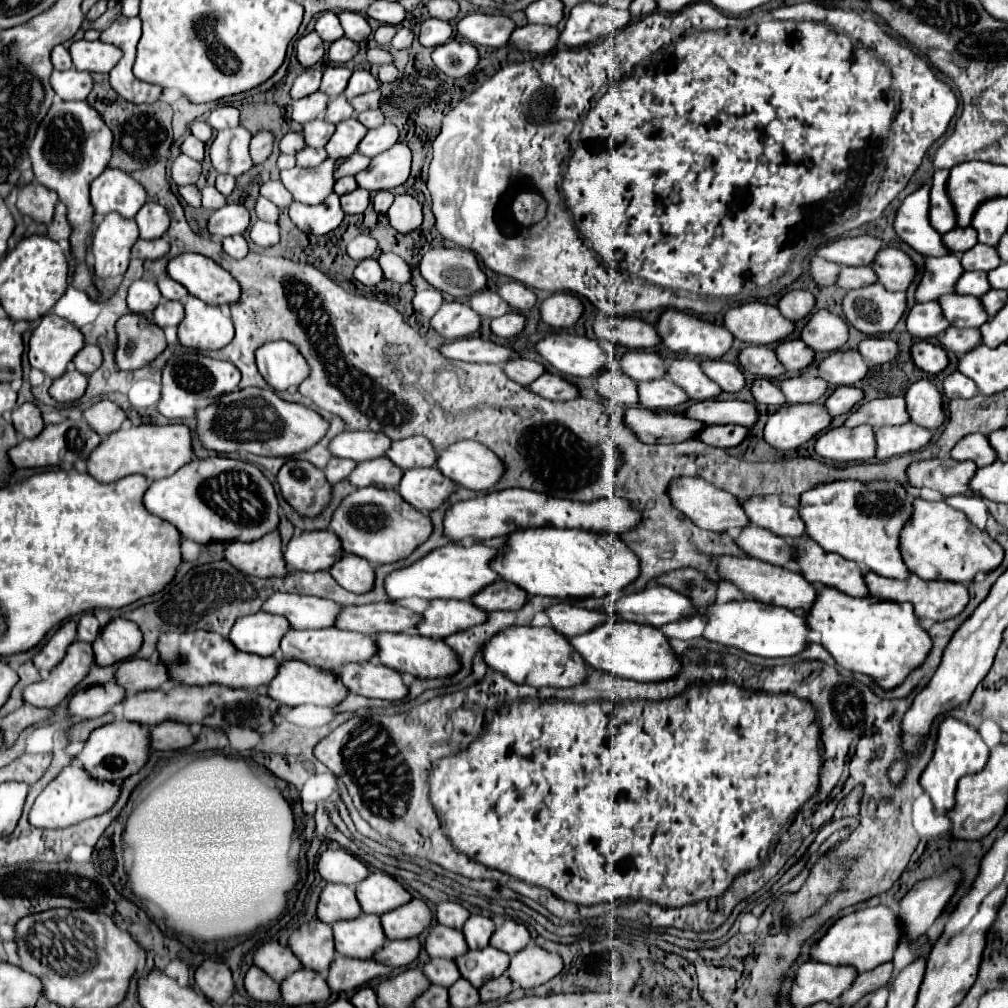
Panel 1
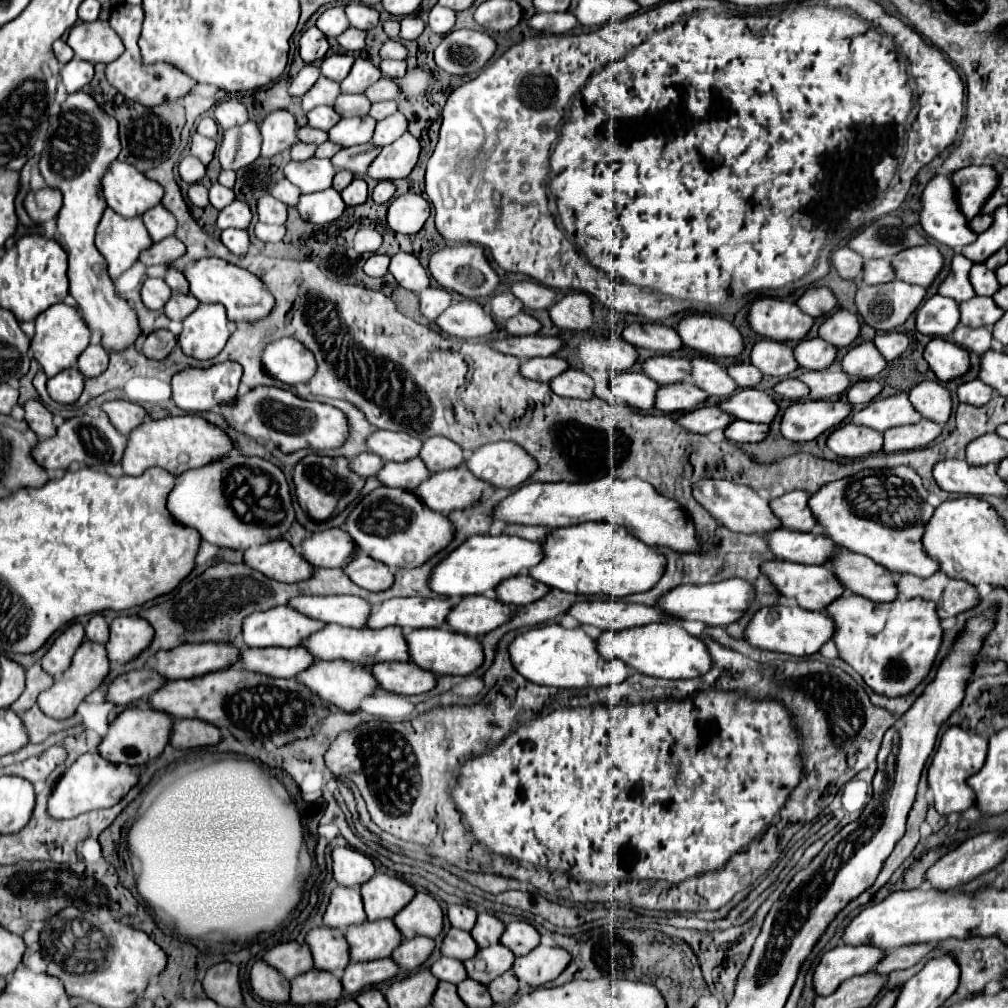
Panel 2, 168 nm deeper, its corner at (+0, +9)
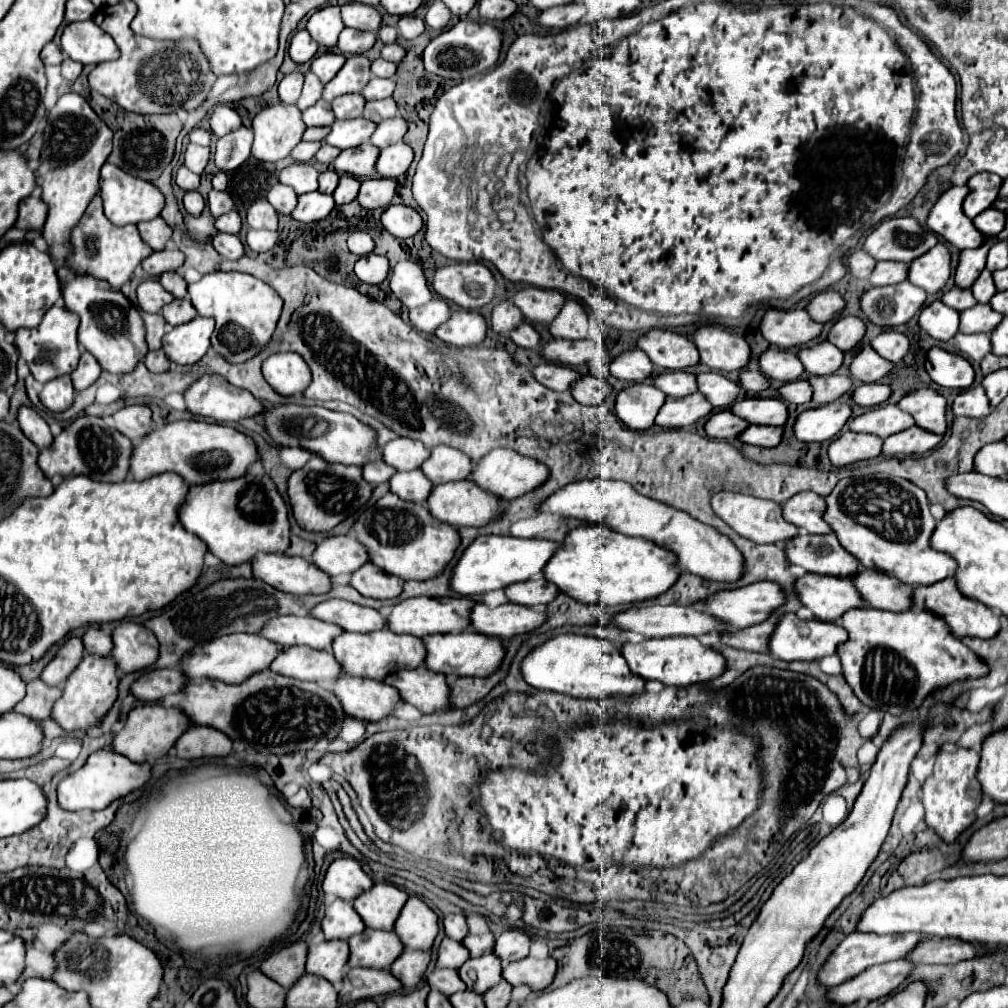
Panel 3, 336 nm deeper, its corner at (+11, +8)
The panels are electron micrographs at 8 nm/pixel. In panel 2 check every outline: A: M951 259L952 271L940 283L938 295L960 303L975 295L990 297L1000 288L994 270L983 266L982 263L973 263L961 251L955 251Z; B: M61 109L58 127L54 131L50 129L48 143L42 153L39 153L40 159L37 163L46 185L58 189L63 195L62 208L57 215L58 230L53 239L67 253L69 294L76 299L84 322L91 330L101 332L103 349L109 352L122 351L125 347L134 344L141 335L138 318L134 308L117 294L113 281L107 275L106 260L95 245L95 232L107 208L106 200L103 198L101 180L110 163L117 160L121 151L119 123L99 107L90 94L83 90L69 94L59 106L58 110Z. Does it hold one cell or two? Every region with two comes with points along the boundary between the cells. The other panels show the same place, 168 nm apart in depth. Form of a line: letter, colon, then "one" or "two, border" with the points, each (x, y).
A: two, border (974, 263), (969, 268), (968, 280), (975, 294)
B: one

